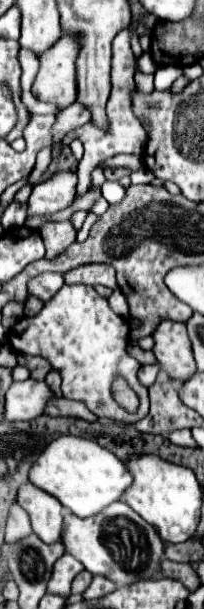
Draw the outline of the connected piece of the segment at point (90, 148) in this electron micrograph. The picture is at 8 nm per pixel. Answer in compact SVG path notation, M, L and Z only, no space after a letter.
M123 29L115 39L113 39L113 69L111 69L111 95L107 101L107 129L101 129L101 127L95 127L93 123L87 123L83 127L79 127L77 131L69 133L69 137L65 141L73 141L75 137L79 137L83 141L84 154L77 166L78 185L77 195L84 195L90 186L91 171L95 167L99 167L99 163L115 157L117 153L135 153L135 155L143 155L143 149L145 149L145 143L147 143L147 135L139 123L139 119L133 115L133 109L131 109L131 95L133 95L133 89L135 89L135 81L133 81L133 69L135 61L133 61L133 51L131 51L131 35L127 29Z

